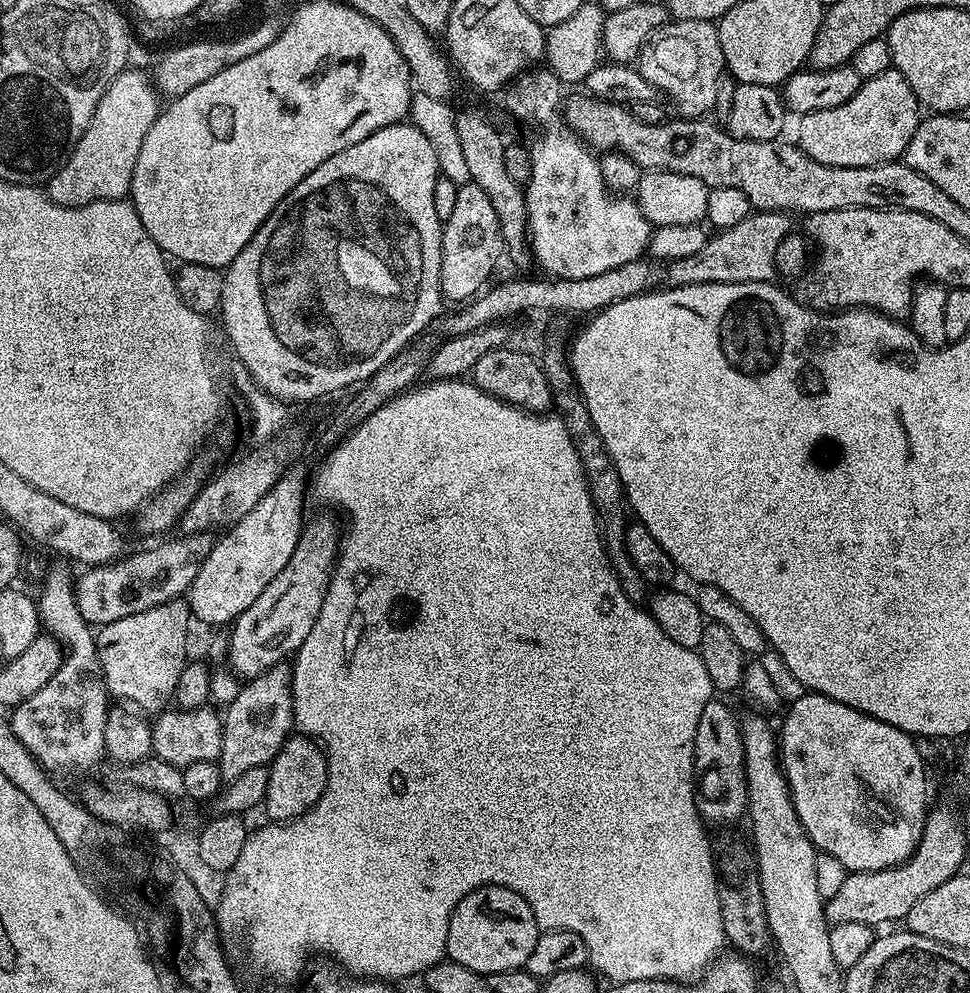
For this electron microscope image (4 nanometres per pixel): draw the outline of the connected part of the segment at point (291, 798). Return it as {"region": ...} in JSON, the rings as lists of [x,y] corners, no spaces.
{"region":[[[289,735],[267,769],[266,798],[262,808],[263,811],[268,811],[272,822],[300,819],[312,810],[328,788],[328,758],[323,747],[311,736]]]}

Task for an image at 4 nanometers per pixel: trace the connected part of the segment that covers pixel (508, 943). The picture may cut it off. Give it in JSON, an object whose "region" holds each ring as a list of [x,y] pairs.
{"region":[[[487,884],[458,902],[450,918],[446,956],[458,966],[470,966],[470,970],[490,977],[496,972],[525,967],[541,931],[534,922],[534,910],[526,906],[522,894],[501,884]]]}

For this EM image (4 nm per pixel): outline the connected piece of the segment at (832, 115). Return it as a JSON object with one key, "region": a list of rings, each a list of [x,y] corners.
{"region":[[[891,67],[863,81],[854,98],[842,106],[803,113],[799,117],[798,146],[807,156],[814,158],[814,162],[822,162],[826,166],[857,168],[890,164],[903,157],[921,119],[922,105],[914,90],[910,90],[910,82],[902,78],[897,68]]]}

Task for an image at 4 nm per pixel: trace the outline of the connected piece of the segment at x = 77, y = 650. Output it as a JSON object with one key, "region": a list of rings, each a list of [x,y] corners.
{"region":[[[63,558],[53,559],[48,573],[44,576],[44,589],[38,595],[38,607],[40,610],[40,627],[49,636],[53,636],[62,645],[63,656],[58,666],[58,672],[38,694],[26,698],[21,704],[11,709],[10,721],[13,733],[18,741],[37,760],[40,767],[49,774],[55,772],[88,772],[100,756],[105,755],[104,735],[106,734],[106,718],[110,707],[110,693],[104,675],[100,659],[96,653],[96,638],[93,625],[87,624],[82,618],[80,607],[76,601],[76,580],[74,572],[70,569],[69,561]]]}

